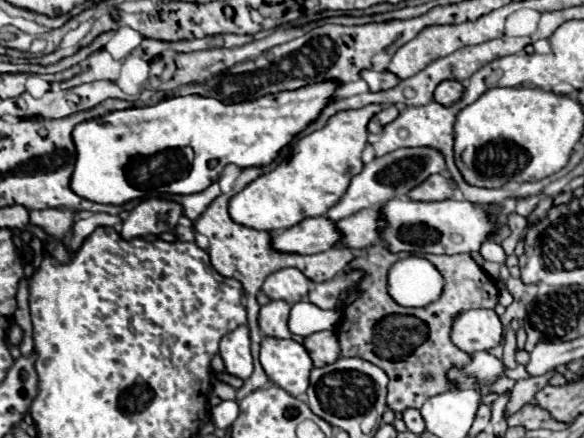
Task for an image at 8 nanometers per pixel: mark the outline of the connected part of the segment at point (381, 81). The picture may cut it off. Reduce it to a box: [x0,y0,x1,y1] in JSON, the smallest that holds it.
[361,70,399,92]

